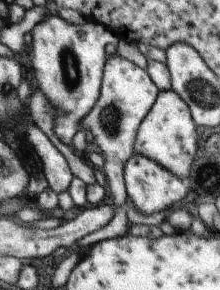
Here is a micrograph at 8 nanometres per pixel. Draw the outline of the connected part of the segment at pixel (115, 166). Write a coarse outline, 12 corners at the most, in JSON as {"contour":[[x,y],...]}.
{"contour":[[115,54],[100,95],[83,119],[102,151],[113,197],[107,225],[79,249],[119,237],[125,217],[124,163],[157,87],[141,67]]}

